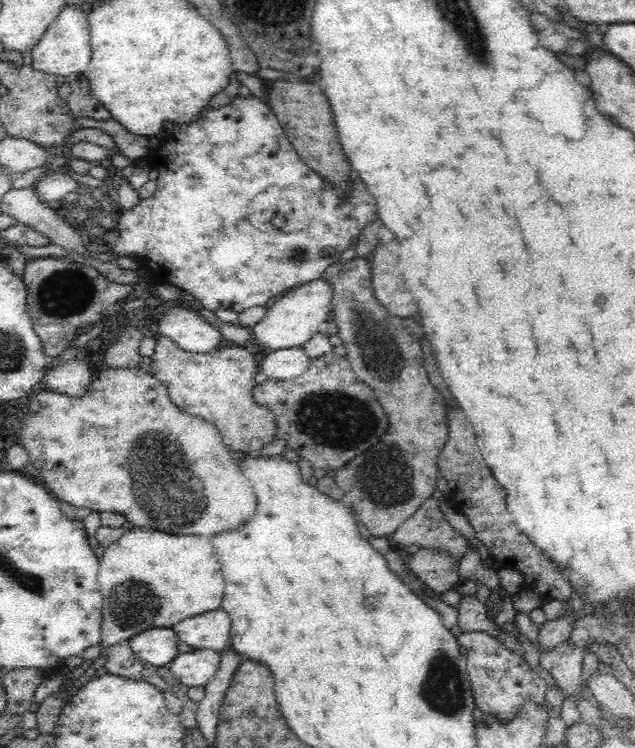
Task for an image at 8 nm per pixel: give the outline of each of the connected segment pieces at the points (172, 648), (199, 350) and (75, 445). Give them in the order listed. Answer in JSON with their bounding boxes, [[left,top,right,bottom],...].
[[128,627,178,667],[160,308,222,354],[20,367,257,537]]

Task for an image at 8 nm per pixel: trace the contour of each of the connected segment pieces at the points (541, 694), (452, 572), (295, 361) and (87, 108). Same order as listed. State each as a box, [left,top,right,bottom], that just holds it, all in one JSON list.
[[455,632,549,725],[410,550,460,593],[257,347,308,383],[67,74,112,121]]

